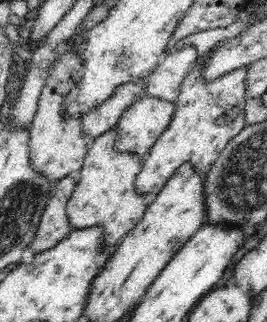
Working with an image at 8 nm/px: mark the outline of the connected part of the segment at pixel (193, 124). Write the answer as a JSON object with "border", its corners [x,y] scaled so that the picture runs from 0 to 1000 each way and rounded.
{"border":[[[854,124],[816,127],[779,165],[745,174],[685,245],[674,295],[655,317],[655,360],[633,398],[532,494],[536,522],[506,562],[521,599],[581,609],[704,500],[730,512],[730,525],[775,531],[861,435],[925,388],[914,335],[929,314],[925,239],[936,202],[839,227],[794,252],[760,236],[760,208],[772,208],[779,183]]]}

